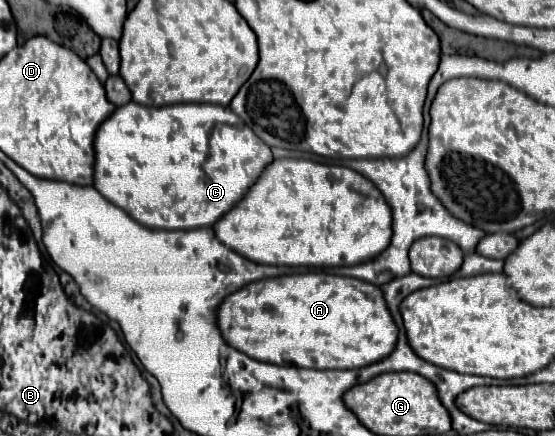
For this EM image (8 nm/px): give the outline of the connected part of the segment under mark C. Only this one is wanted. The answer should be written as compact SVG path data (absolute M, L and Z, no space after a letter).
M135 101L127 103L125 107L117 107L115 113L105 119L97 133L95 133L95 189L113 205L121 207L125 213L129 213L135 221L149 229L195 229L195 227L205 227L217 223L225 213L229 213L249 191L249 187L255 185L255 181L261 177L265 167L273 161L271 147L263 143L243 121L237 117L231 107L223 105L167 105L167 107L147 107L139 105Z

